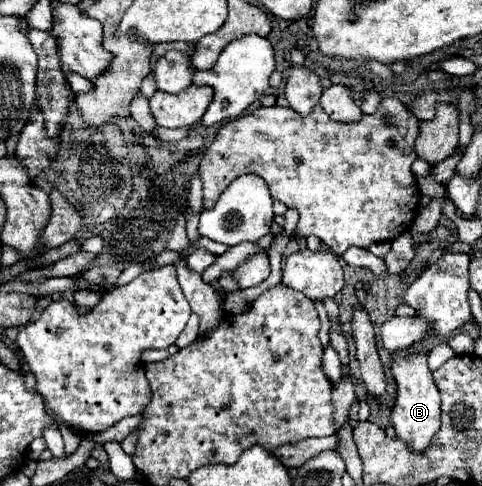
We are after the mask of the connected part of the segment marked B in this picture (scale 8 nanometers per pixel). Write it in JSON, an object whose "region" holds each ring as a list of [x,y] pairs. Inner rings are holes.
{"region":[[[426,355],[398,357],[392,361],[392,373],[398,383],[398,399],[392,409],[392,425],[398,437],[416,453],[424,451],[440,431],[440,391],[426,365]]]}

